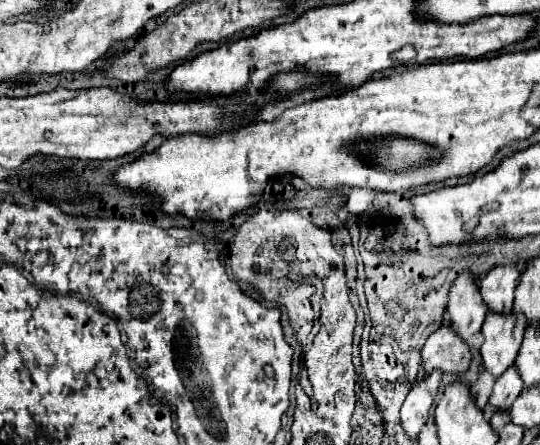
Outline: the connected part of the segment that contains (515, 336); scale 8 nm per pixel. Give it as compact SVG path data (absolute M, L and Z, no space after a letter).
M488 313L482 325L484 343L480 347L482 365L488 373L498 379L508 367L514 365L518 357L518 349L524 337L524 321L522 317L500 317L496 313Z

